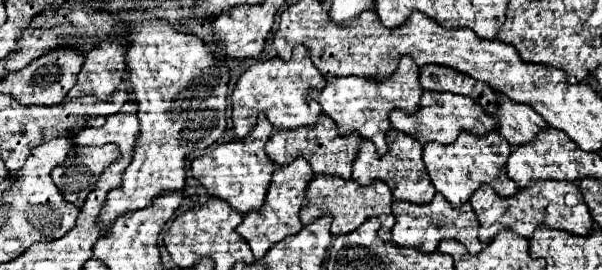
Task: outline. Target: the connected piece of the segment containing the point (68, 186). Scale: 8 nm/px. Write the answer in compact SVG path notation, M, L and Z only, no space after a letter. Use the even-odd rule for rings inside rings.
M74 145L66 161L52 171L52 179L68 203L82 207L84 199L98 183L102 171L116 159L118 159L116 145L102 147Z

